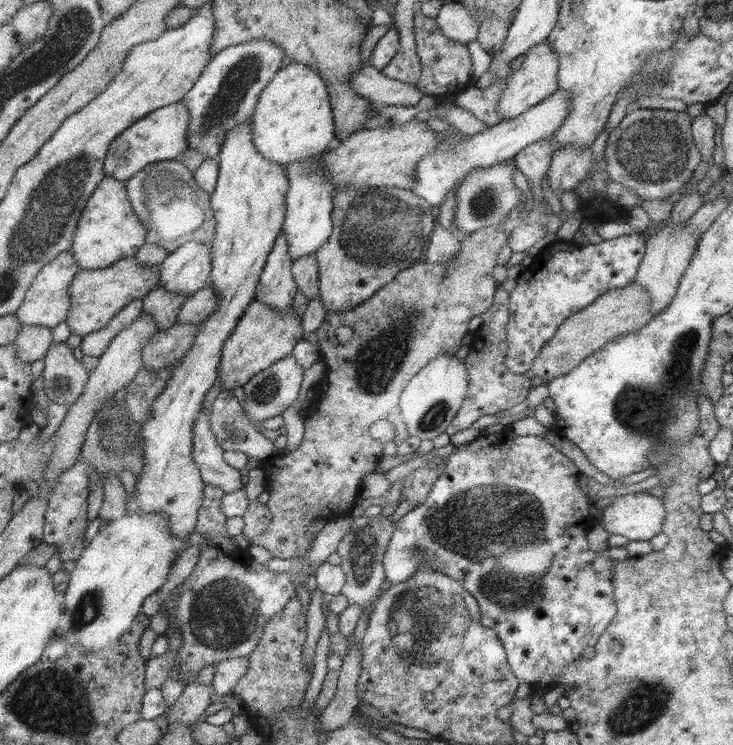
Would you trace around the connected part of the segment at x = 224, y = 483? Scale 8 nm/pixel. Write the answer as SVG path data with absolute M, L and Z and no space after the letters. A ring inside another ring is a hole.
M201 402L201 410L199 414L195 414L191 426L191 457L205 484L219 486L224 493L233 492L244 485L238 470L223 461L223 451L209 428L209 413L205 412Z

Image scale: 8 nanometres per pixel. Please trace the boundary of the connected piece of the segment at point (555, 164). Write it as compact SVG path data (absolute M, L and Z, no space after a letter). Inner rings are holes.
M555 147L546 170L547 185L557 197L561 193L573 192L576 185L583 182L592 164L591 148Z

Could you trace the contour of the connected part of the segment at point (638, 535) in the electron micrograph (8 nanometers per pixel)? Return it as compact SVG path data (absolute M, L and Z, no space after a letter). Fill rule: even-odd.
M640 491L614 497L607 508L599 510L598 518L599 524L608 534L625 536L628 541L648 541L661 532L665 513L663 502L659 497Z

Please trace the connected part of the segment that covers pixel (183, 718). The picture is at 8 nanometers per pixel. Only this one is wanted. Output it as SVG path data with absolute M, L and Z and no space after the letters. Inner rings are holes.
M193 682L185 685L183 692L165 714L167 725L189 725L204 717L205 709L211 704L212 685Z

